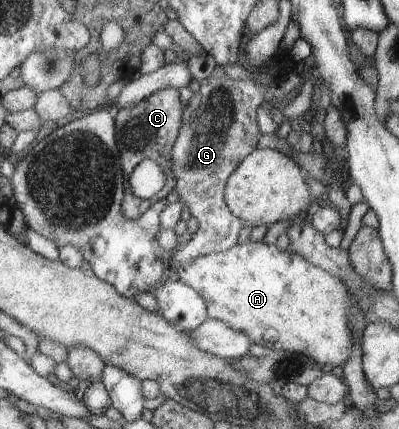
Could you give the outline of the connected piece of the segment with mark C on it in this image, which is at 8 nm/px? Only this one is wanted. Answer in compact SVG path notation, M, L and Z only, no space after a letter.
M164 88L156 93L150 95L146 99L143 99L136 106L131 108L124 108L119 110L115 116L115 130L116 130L116 141L118 142L119 158L121 159L121 168L124 169L123 175L130 175L134 168L143 159L149 159L155 161L160 165L160 167L165 171L166 183L165 186L151 197L150 201L147 199L140 199L139 197L132 196L128 197L128 187L126 187L126 197L124 196L123 202L121 203L122 211L128 219L138 218L143 211L149 208L149 202L157 202L158 200L164 200L166 196L175 189L176 178L174 174L171 173L171 151L173 150L173 145L175 139L178 135L178 130L180 129L180 117L183 116L183 105L180 102L179 89L176 88Z

